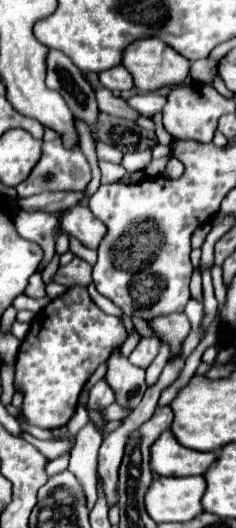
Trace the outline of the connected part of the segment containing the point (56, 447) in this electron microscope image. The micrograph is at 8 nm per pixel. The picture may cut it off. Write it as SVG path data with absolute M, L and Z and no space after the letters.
M24 433L24 439L28 439L44 457L50 457L50 461L70 453L70 447L72 447L72 441L68 437L54 437L50 441L40 441L40 439Z

